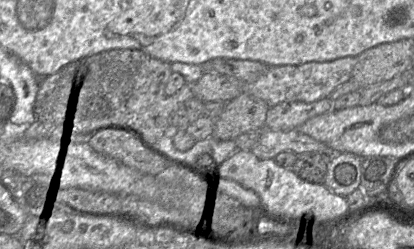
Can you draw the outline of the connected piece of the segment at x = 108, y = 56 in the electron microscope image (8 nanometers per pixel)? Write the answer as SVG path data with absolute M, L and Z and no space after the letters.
M133 49L106 51L81 61L72 61L57 72L42 77L34 102L35 120L53 125L57 129L70 129L84 134L94 134L107 127L129 129L145 144L154 146L170 126L173 113L182 103L195 96L194 84L187 82L175 94L166 94L165 86L171 71L169 62Z

